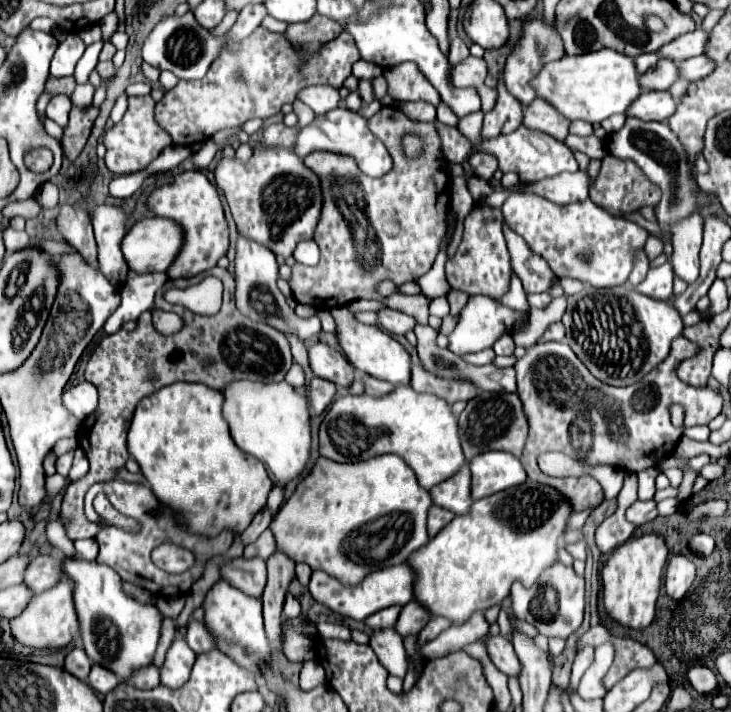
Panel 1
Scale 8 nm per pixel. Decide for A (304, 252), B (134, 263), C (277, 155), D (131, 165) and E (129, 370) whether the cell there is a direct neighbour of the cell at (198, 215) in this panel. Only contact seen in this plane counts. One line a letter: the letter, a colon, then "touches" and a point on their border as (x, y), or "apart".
A: apart
B: touches (184, 236)
C: touches (217, 189)
D: apart
E: touches (193, 275)

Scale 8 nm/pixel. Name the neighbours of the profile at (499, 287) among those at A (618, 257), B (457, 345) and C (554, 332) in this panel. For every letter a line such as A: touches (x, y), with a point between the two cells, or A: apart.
A: touches (503, 215)
B: touches (484, 295)
C: apart

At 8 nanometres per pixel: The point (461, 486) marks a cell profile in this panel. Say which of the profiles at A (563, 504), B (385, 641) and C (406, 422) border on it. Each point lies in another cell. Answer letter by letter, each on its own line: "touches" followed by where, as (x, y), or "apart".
A: touches (469, 513)
B: apart
C: touches (448, 478)

